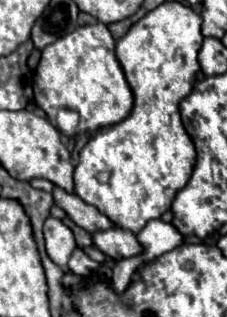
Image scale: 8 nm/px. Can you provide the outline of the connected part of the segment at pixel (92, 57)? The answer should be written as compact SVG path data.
M94 23L76 27L72 33L42 49L42 57L34 73L34 99L48 115L50 123L56 123L56 113L60 109L72 109L80 115L76 133L108 127L128 117L134 105L134 95L116 59L114 45L116 43L108 27L104 23Z

